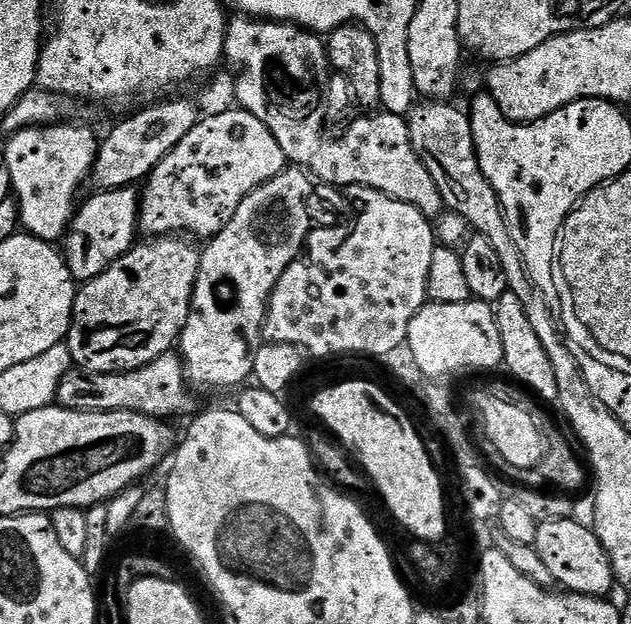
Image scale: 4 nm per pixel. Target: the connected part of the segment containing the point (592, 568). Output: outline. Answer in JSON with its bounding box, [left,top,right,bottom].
[536,518,614,597]

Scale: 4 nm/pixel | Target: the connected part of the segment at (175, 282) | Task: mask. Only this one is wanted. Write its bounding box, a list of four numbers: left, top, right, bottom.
[66,238,201,372]

